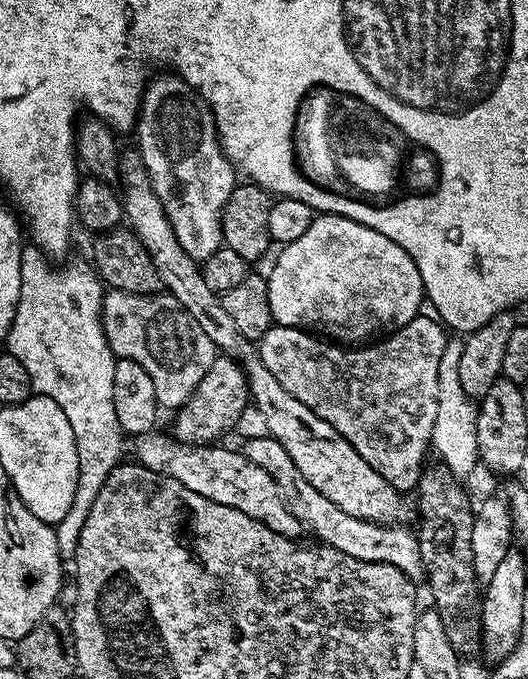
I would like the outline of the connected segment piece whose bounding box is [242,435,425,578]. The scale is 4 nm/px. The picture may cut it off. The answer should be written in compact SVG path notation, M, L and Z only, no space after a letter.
M272 435L244 440L242 451L246 459L266 470L266 474L276 483L279 495L294 514L294 518L298 518L305 529L310 528L327 547L336 548L342 554L350 554L350 558L358 558L362 562L398 566L398 570L413 578L425 575L424 563L420 561L420 541L413 529L411 532L408 526L374 524L346 514L345 510L324 497L302 476L298 466L294 464L294 459L286 452L285 446Z

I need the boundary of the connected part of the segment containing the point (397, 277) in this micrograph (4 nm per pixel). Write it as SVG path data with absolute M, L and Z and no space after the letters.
M313 215L310 230L306 230L302 238L283 245L279 251L272 269L266 272L270 310L273 321L279 327L305 330L325 328L333 341L348 346L364 346L406 326L420 315L420 308L426 303L422 274L418 274L414 258L410 258L398 242L390 242L386 234L378 234L378 230L362 226L344 215Z

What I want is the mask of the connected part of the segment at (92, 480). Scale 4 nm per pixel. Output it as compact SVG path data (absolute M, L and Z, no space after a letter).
M28 246L21 251L20 265L22 266L22 286L20 287L20 297L18 298L18 306L14 314L14 322L8 331L6 348L14 358L18 358L19 362L25 366L33 389L41 396L49 396L54 398L54 402L58 402L58 406L62 406L62 410L66 414L66 418L70 418L70 426L76 435L76 449L78 450L78 462L80 463L80 473L78 474L78 482L76 483L76 491L74 492L74 502L70 506L70 510L66 512L66 518L62 518L60 524L55 525L56 537L58 538L58 546L60 547L61 557L68 558L76 551L76 543L82 534L82 526L86 522L86 514L90 514L90 506L94 506L94 498L98 498L98 490L102 490L102 486L106 482L106 478L115 470L117 464L121 463L122 456L120 451L123 450L124 444L122 433L120 431L120 423L118 422L118 414L114 414L114 366L117 357L113 356L110 346L106 342L106 334L104 326L100 323L100 315L102 314L102 302L106 288L101 283L101 279L94 271L93 265L87 259L72 260L65 268L55 268L55 263L50 262L49 257L45 256L39 248Z

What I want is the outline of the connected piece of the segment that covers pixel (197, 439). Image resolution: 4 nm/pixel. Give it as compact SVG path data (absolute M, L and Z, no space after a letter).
M223 354L217 355L216 361L206 370L206 378L198 382L194 394L175 413L175 439L182 444L208 446L219 436L224 436L235 429L244 407L250 402L247 376L236 360Z

